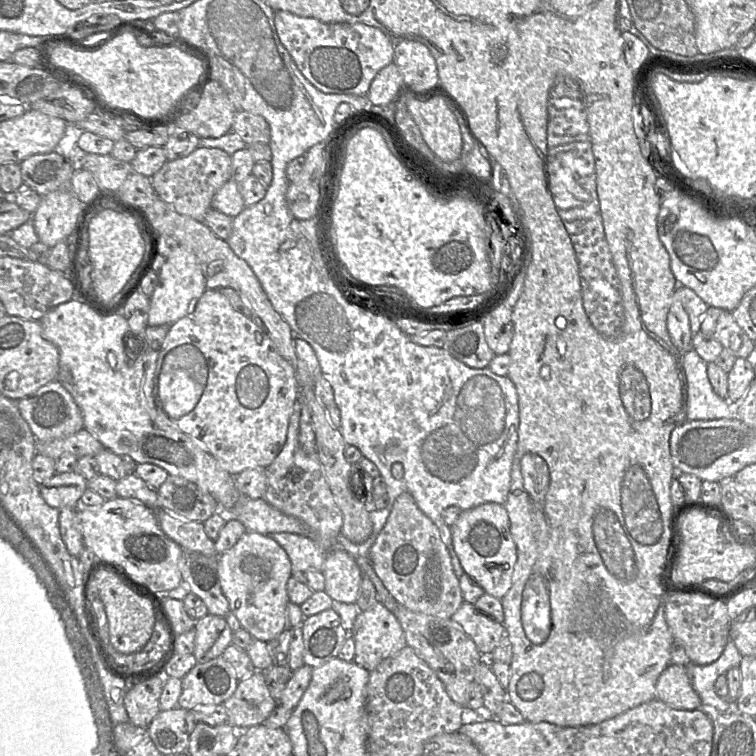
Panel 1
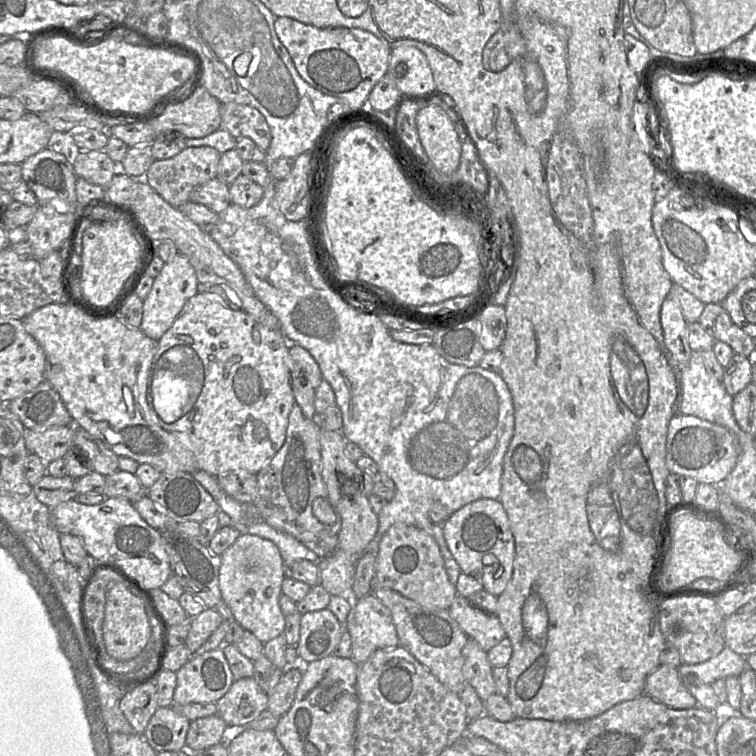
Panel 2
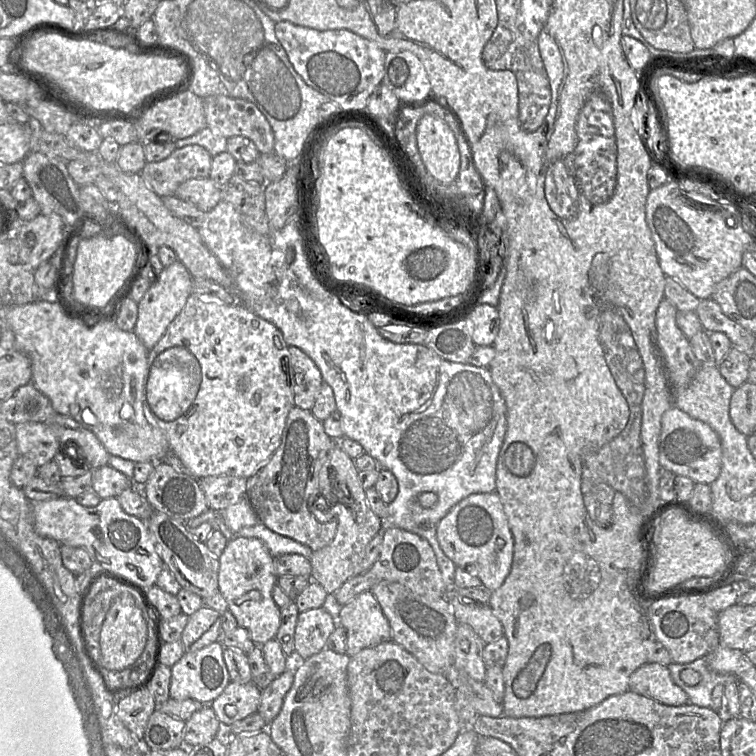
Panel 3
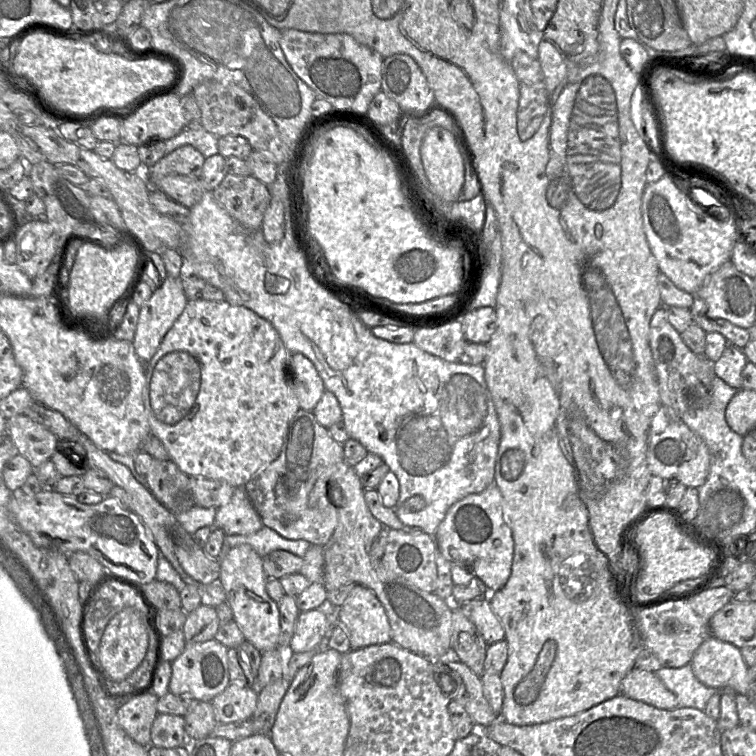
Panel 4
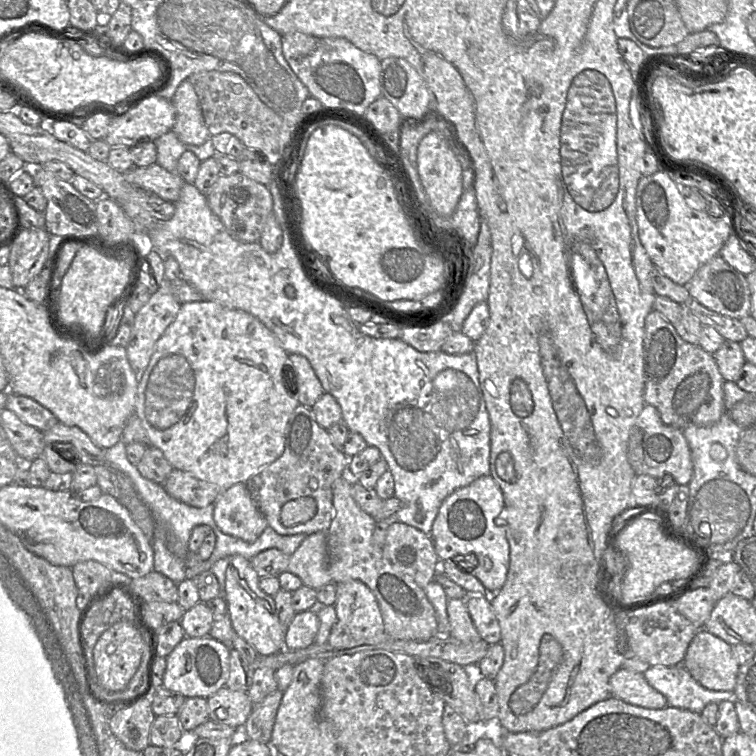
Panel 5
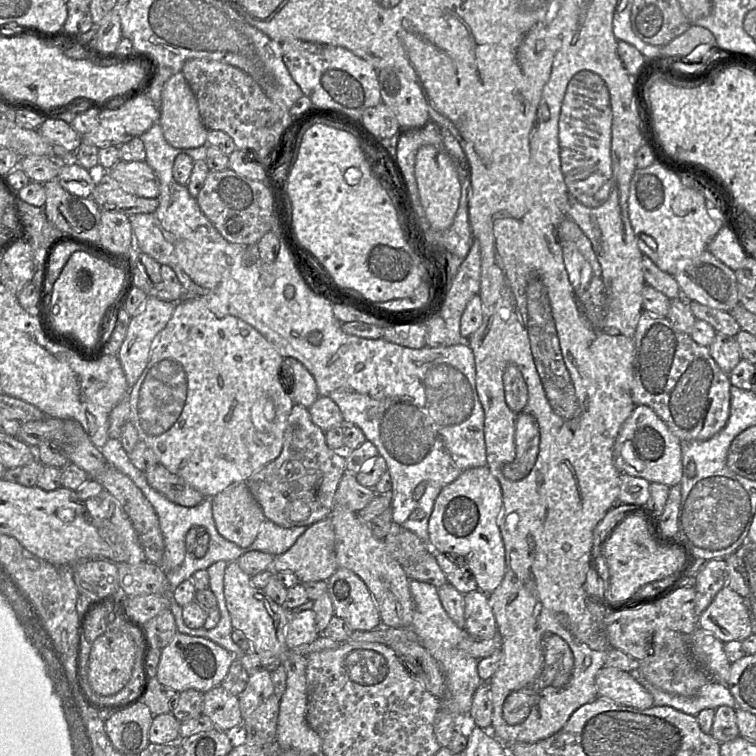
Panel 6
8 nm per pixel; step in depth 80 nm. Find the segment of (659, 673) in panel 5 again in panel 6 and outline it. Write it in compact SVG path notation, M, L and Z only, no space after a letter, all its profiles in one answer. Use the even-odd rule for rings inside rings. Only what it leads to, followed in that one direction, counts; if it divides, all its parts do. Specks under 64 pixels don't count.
M635 674L641 685L652 695L654 706L669 706L686 714L696 716L704 709L716 710L720 706L729 706L737 711L738 705L725 684L710 682L703 686L695 697L683 697L667 693L649 683L641 674Z

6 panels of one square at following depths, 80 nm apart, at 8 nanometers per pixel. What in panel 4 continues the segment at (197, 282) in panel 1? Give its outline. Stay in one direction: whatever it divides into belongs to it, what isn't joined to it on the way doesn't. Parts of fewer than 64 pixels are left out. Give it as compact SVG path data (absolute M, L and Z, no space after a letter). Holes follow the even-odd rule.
M168 276L162 285L153 291L150 299L140 307L132 343L143 363L148 363L152 359L187 302L181 277Z

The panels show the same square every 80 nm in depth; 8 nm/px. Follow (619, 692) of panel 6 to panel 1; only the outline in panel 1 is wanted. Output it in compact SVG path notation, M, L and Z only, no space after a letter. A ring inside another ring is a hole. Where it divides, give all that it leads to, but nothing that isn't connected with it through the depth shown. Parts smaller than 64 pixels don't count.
M669 664L658 677L656 699L676 709L696 710L702 706L687 667L678 664Z

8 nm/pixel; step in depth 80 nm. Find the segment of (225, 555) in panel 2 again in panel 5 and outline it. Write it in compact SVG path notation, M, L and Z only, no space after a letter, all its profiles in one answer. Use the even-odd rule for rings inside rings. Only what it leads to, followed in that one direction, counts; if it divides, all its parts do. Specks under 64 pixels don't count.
M241 555L230 557L225 572L225 601L236 635L249 643L259 656L276 654L285 649L286 629L282 627L273 598L259 587L260 577Z

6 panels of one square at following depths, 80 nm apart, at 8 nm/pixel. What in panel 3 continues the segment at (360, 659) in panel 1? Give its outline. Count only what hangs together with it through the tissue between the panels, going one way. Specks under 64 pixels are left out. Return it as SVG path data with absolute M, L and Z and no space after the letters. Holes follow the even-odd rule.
M371 591L360 594L342 607L339 625L344 627L347 631L347 655L350 657L358 654L364 649L393 641L390 624L385 617L379 602Z

